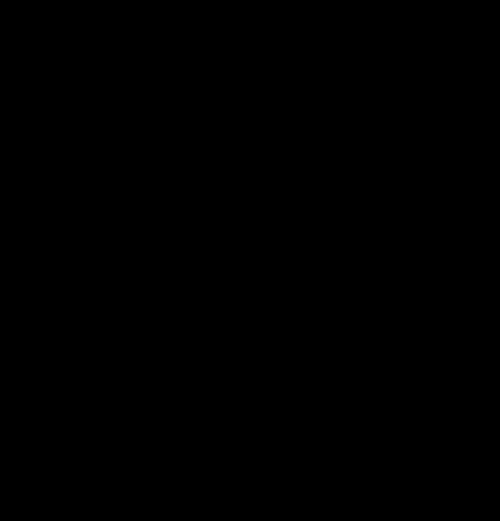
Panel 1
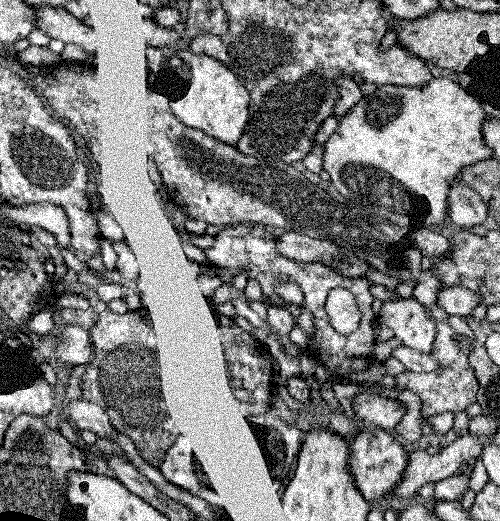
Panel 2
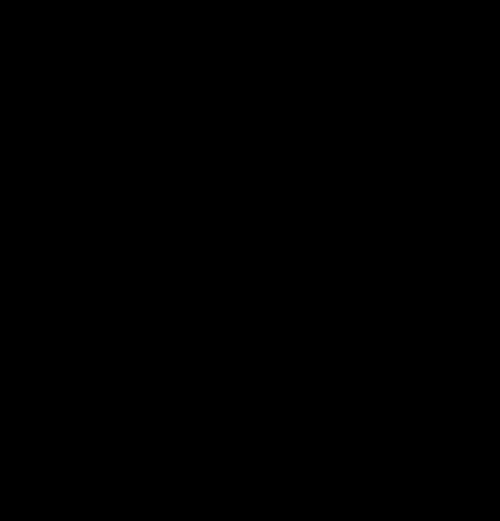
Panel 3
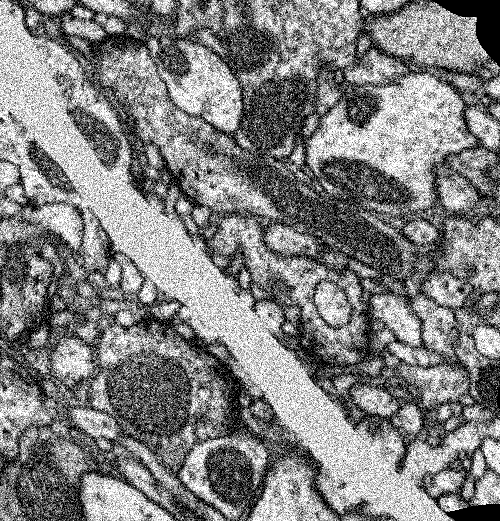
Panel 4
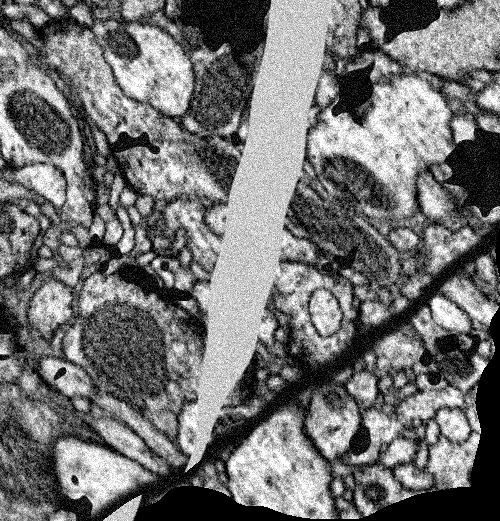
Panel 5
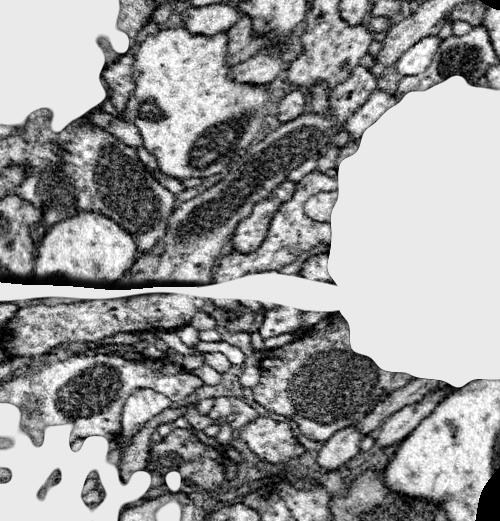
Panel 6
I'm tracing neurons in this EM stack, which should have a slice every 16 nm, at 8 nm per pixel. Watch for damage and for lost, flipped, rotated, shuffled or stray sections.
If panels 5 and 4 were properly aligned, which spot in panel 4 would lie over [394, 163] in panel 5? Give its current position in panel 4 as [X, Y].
[404, 157]

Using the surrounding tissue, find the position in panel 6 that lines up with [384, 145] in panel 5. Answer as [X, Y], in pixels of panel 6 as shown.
[194, 102]

